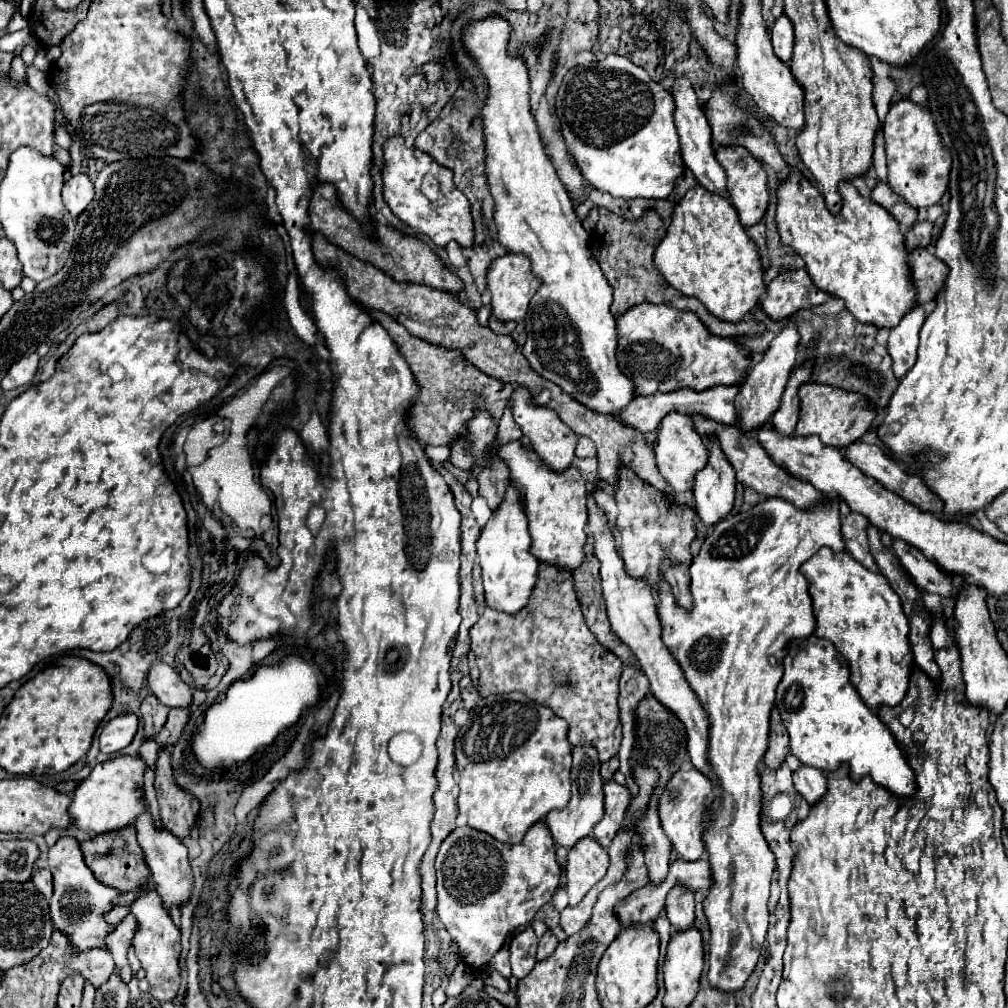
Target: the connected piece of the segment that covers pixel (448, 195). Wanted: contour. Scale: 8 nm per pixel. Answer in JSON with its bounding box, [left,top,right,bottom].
[384,135,474,247]

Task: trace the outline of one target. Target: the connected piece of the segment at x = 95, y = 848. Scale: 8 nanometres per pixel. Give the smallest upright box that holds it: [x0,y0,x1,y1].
[80,825,148,891]

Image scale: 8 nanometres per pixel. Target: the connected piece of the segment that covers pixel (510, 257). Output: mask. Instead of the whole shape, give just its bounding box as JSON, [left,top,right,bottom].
[486,253,540,321]

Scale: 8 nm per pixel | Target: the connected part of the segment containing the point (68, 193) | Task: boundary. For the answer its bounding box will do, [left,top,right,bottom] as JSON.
[62,173,94,217]

